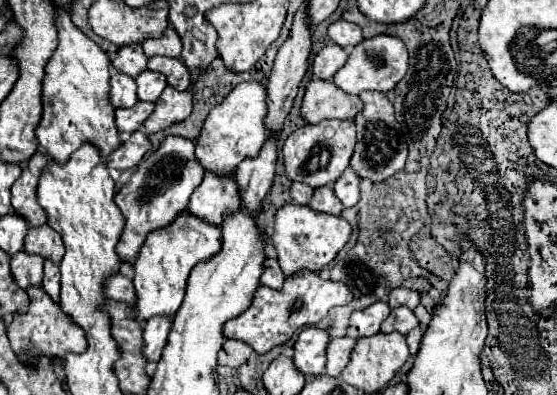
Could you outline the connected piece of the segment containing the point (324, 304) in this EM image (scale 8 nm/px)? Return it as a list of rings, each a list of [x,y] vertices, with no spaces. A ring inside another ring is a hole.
[[[276,258],[264,260],[264,272],[260,276],[262,286],[256,288],[252,304],[240,316],[224,324],[224,336],[232,340],[242,340],[248,346],[252,346],[254,352],[266,354],[274,346],[288,342],[296,330],[318,324],[328,314],[330,308],[344,306],[352,300],[352,292],[346,288],[346,284],[334,282],[334,280],[322,280],[316,272],[310,272],[310,270],[302,270],[296,276],[288,276],[286,282],[284,278],[286,276]]]

